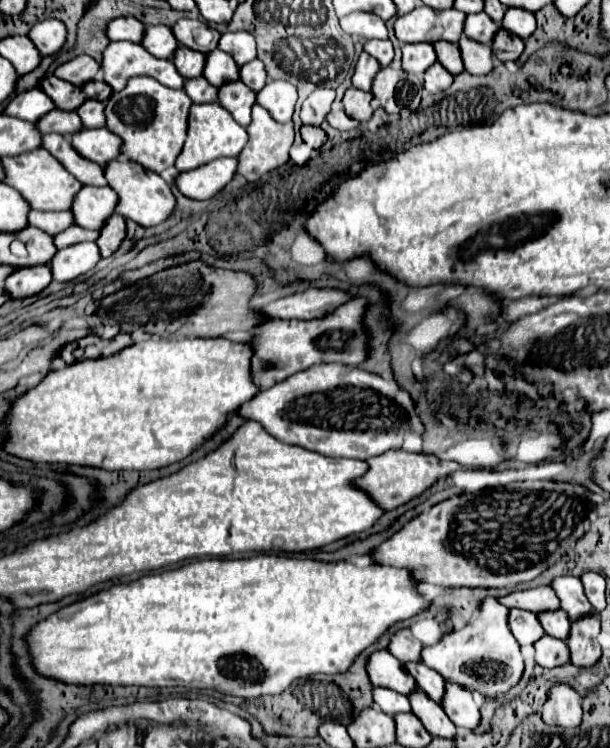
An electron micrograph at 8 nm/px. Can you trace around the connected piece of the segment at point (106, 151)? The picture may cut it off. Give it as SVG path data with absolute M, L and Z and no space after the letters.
M82 129L78 135L72 135L72 145L80 155L102 167L122 151L122 139L110 129Z

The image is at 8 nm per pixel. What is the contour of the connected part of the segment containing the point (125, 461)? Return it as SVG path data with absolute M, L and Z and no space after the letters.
M226 337L178 339L178 341L160 341L160 343L142 341L142 343L134 343L134 345L122 349L118 355L92 359L92 361L78 361L78 363L72 363L64 369L50 371L42 379L42 383L38 383L28 393L24 393L22 397L16 399L16 403L14 403L14 407L8 415L10 435L8 435L8 441L6 441L6 449L8 449L8 453L30 459L34 463L74 463L74 465L92 465L92 467L100 467L100 469L108 469L108 471L160 469L160 467L178 463L178 461L186 459L188 455L192 455L196 449L200 449L206 441L210 441L220 429L224 429L228 417L238 415L238 409L244 403L248 403L260 391L260 387L252 379L252 369L250 369L252 355L254 355L254 347L250 343L230 341Z

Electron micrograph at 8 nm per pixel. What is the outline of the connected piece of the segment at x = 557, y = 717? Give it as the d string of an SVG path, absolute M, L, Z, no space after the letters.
M554 685L542 707L542 721L556 727L578 727L582 721L580 695L568 685Z

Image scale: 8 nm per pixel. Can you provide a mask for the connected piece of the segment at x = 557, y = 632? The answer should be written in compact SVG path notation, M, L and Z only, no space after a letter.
M562 609L542 613L540 623L542 623L546 635L550 635L550 637L556 637L562 641L566 641L570 637L570 621L566 619L566 613Z

